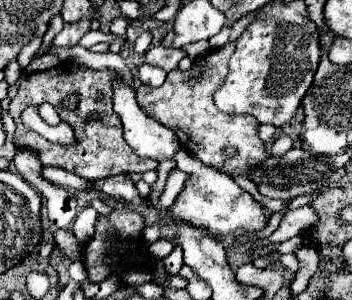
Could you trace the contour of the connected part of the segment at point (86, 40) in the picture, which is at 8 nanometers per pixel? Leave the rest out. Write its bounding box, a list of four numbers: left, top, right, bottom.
[79,30,116,49]

